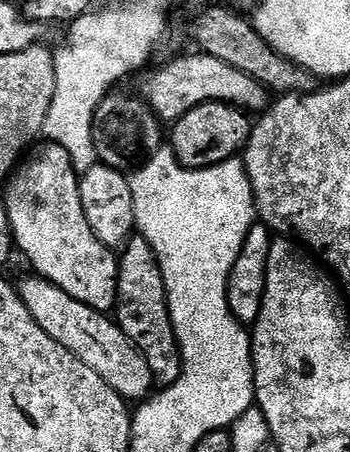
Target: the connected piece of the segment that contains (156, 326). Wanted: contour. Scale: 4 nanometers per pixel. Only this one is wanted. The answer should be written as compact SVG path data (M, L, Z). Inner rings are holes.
M141 236L131 237L118 258L118 327L131 338L144 356L154 377L155 387L165 388L176 384L182 374L182 352L170 319L170 306L166 302L166 285L158 254Z

